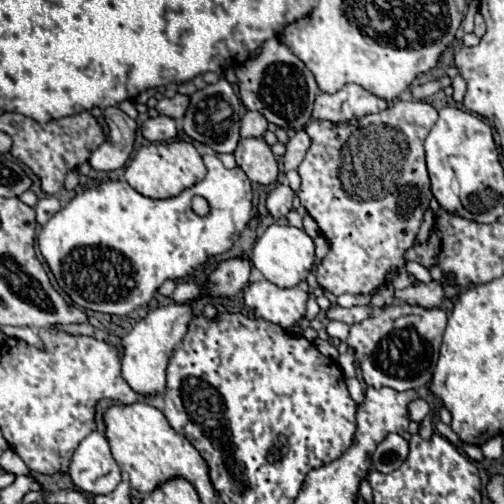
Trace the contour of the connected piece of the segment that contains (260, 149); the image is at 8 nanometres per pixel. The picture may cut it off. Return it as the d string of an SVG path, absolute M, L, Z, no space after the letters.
M242 138L236 152L236 164L252 182L272 184L278 176L278 162L264 138Z

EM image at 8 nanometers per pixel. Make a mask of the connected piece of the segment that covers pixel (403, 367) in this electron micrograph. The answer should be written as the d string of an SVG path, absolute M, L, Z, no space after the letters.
M396 304L390 306L386 310L378 310L374 316L366 318L364 322L352 324L350 326L350 334L348 340L344 340L340 344L340 352L346 352L348 348L354 350L354 360L358 364L358 368L362 370L362 378L368 386L372 388L394 388L394 390L418 390L422 386L426 386L432 380L434 368L436 368L436 360L438 360L438 350L442 344L442 334L446 328L446 312L440 308L420 308L420 306L408 306L408 304Z

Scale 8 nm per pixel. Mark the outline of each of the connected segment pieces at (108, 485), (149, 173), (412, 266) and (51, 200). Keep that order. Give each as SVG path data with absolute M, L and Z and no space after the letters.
M98 430L78 444L68 470L72 482L88 494L110 494L122 480L120 472L106 436Z
M176 140L176 142L158 142L142 146L134 160L126 166L126 182L140 192L142 196L160 200L160 198L172 198L178 196L182 190L194 186L206 176L206 166L196 152L196 148L190 142Z
M408 262L406 264L406 270L422 283L429 283L432 280L429 270L417 262Z
M44 196L44 198L40 198L38 204L36 204L36 208L34 208L34 212L36 212L36 222L38 222L40 226L44 226L58 210L60 210L58 198L54 198L54 196Z

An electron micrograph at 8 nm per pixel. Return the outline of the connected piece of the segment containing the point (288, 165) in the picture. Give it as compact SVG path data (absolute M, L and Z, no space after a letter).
M298 130L286 144L286 154L284 154L284 170L296 170L300 162L304 160L306 150L310 148L310 138L304 130Z

